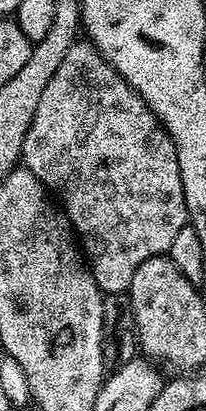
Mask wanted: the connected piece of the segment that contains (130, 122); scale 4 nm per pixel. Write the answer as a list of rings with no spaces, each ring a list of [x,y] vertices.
[[[76,41],[69,53],[65,53],[65,61],[57,65],[57,73],[49,77],[49,85],[45,85],[45,93],[41,93],[41,101],[37,101],[37,113],[33,113],[33,121],[25,133],[21,163],[43,182],[48,192],[61,204],[67,221],[89,260],[91,276],[97,281],[99,290],[108,295],[126,292],[133,281],[133,273],[137,273],[137,265],[141,265],[149,257],[167,255],[173,245],[173,236],[181,228],[188,226],[185,189],[181,185],[181,169],[177,165],[177,149],[173,145],[171,134],[164,129],[157,116],[149,109],[149,105],[145,105],[142,97],[119,76],[117,69],[113,69],[109,61],[105,61],[105,57],[101,57],[99,50],[89,41]]]

